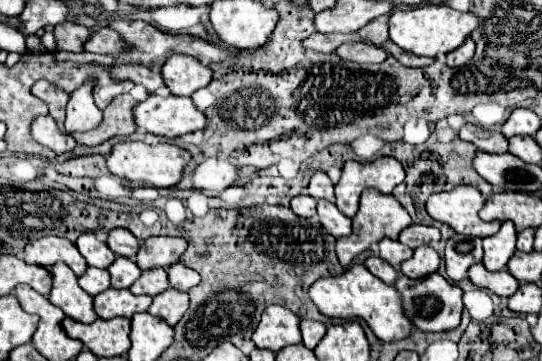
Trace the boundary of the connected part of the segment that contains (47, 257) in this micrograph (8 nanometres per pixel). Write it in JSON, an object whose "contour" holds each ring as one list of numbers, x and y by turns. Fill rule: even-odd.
{"contour":[[42,237,26,245,26,263,40,265,40,267,52,267,54,263,62,261,66,263,78,277,86,271,86,261,80,255,78,247,70,243,64,237]]}

